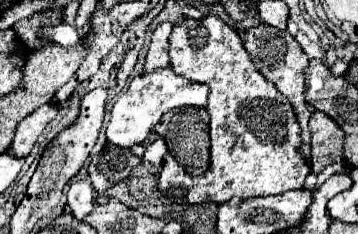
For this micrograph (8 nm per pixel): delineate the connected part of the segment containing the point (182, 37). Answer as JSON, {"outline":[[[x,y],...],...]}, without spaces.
{"outline":[[[207,16],[201,20],[183,18],[173,26],[169,44],[171,68],[179,72],[179,76],[187,76],[189,80],[207,84],[211,88],[207,104],[207,112],[211,116],[209,170],[203,176],[191,176],[173,158],[173,154],[167,152],[161,174],[159,166],[141,162],[127,178],[105,190],[105,196],[153,218],[167,218],[165,196],[183,196],[187,204],[223,204],[233,196],[247,200],[255,196],[281,194],[287,190],[301,190],[311,168],[309,162],[299,154],[301,128],[293,106],[255,68],[239,34],[219,16]]]}

